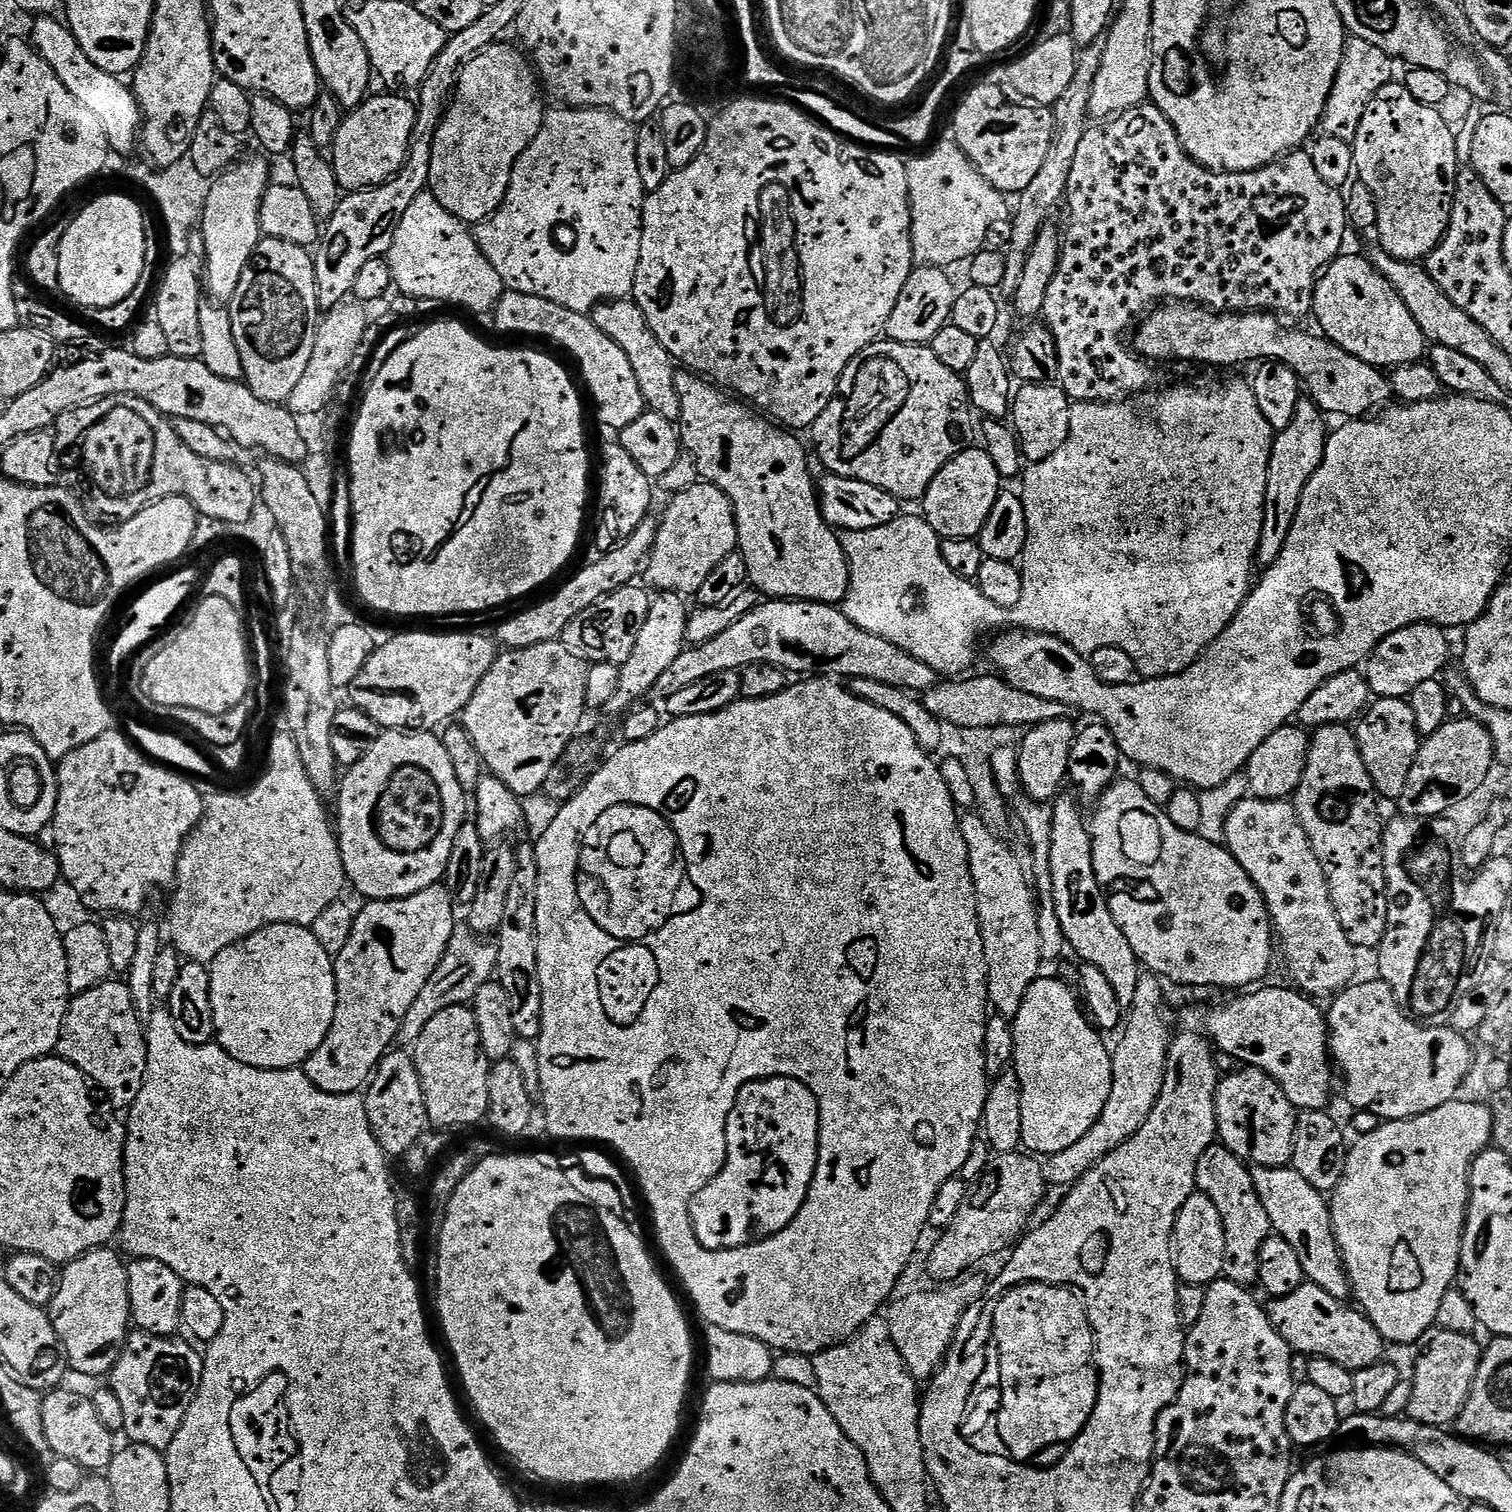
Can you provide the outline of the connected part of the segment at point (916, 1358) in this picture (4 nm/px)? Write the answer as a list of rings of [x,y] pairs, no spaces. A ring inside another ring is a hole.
[[[968,1284],[948,1286],[945,1292],[912,1292],[909,1296],[893,1299],[886,1312],[888,1329],[902,1354],[902,1362],[918,1382],[931,1381],[953,1351],[952,1339],[960,1328],[960,1319],[971,1302],[972,1288]],[[960,1287],[961,1288],[956,1288]],[[892,1308],[892,1309],[891,1309]]]

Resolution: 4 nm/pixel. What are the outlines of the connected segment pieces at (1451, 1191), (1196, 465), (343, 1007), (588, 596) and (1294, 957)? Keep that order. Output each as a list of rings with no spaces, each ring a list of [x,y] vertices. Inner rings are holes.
[[[1457,1098],[1438,1106],[1438,1110],[1430,1110],[1426,1114],[1418,1114],[1409,1120],[1390,1120],[1381,1123],[1380,1128],[1356,1140],[1348,1149],[1346,1170],[1342,1174],[1342,1182],[1336,1191],[1331,1193],[1332,1229],[1336,1231],[1336,1244],[1340,1255],[1344,1258],[1344,1268],[1348,1271],[1348,1282],[1351,1295],[1356,1296],[1359,1305],[1368,1321],[1383,1334],[1385,1341],[1392,1344],[1415,1345],[1436,1324],[1438,1306],[1442,1306],[1442,1298],[1457,1283],[1460,1271],[1460,1247],[1464,1237],[1464,1224],[1468,1220],[1468,1179],[1472,1173],[1472,1164],[1478,1154],[1493,1143],[1492,1112],[1487,1103],[1475,1104],[1472,1100]]]
[[[1247,379],[1232,380],[1229,384],[1218,385],[1217,388],[1191,388],[1188,384],[1181,388],[1172,388],[1161,398],[1160,405],[1156,408],[1156,420],[1139,416],[1130,405],[1128,402],[1073,403],[1070,410],[1070,434],[1066,442],[1062,442],[1062,447],[1054,450],[1050,458],[1025,467],[1022,473],[1024,492],[1019,493],[1019,498],[1026,510],[1028,541],[1018,564],[1022,574],[1022,602],[1018,602],[1018,606],[999,608],[983,598],[976,598],[973,604],[968,604],[970,582],[966,578],[958,578],[958,574],[954,574],[954,570],[946,566],[940,549],[940,535],[919,515],[916,517],[902,514],[894,522],[890,522],[890,526],[878,526],[878,530],[843,533],[842,543],[848,559],[848,593],[842,601],[842,611],[846,618],[850,618],[854,626],[866,630],[866,634],[878,634],[878,638],[886,638],[886,642],[894,642],[894,646],[906,649],[914,654],[914,658],[918,658],[918,662],[926,662],[930,670],[944,678],[963,677],[967,673],[964,671],[975,662],[976,643],[980,640],[976,632],[988,632],[991,628],[1000,630],[1005,626],[1026,632],[1045,632],[1047,636],[1056,636],[1066,641],[1074,651],[1085,654],[1097,652],[1106,646],[1121,648],[1126,650],[1126,654],[1130,654],[1130,658],[1134,658],[1134,666],[1138,666],[1140,676],[1144,678],[1187,672],[1188,667],[1199,660],[1206,649],[1224,633],[1226,626],[1230,626],[1254,587],[1252,568],[1257,563],[1256,551],[1262,535],[1267,470],[1270,466],[1274,433],[1270,422],[1262,418],[1262,410],[1258,410],[1258,398],[1254,398],[1254,390]],[[911,592],[917,592],[924,605],[913,612],[904,612],[904,603]]]
[[[443,883],[430,886],[418,894],[410,894],[406,898],[368,900],[365,905],[364,909],[356,912],[354,930],[350,930],[350,939],[342,949],[342,954],[334,958],[336,969],[334,1022],[322,1046],[318,1046],[314,1055],[302,1065],[310,1082],[314,1082],[318,1090],[326,1090],[326,1094],[359,1093],[371,1081],[381,1060],[397,1043],[400,1027],[404,1024],[406,1014],[410,1014],[410,1006],[418,1002],[422,986],[430,982],[434,970],[438,970],[442,958],[448,953],[448,943],[458,923],[457,905]]]
[[[655,519],[643,520],[638,526],[638,530],[634,530],[634,534],[630,534],[630,538],[623,540],[612,551],[603,553],[596,558],[600,560],[586,565],[581,572],[574,573],[553,596],[548,596],[545,600],[538,601],[533,608],[528,608],[525,612],[510,617],[497,632],[494,632],[495,639],[508,650],[529,648],[538,646],[542,642],[560,640],[566,626],[570,626],[570,622],[574,622],[574,618],[578,618],[578,614],[582,614],[582,610],[590,610],[590,606],[594,606],[594,602],[598,602],[614,590],[625,588],[626,585],[633,583],[639,572],[641,575],[642,569],[647,565],[648,555],[652,553],[657,527]]]
[[[1246,798],[1238,802],[1230,818],[1226,820],[1223,845],[1236,859],[1238,866],[1246,870],[1246,874],[1254,882],[1254,886],[1258,886],[1266,902],[1279,951],[1280,948],[1284,951],[1284,964],[1292,975],[1291,983],[1309,998],[1321,998],[1320,996],[1332,998],[1343,992],[1357,979],[1358,949],[1348,941],[1346,930],[1342,930],[1342,922],[1338,922],[1338,914],[1330,898],[1326,874],[1322,874],[1322,866],[1310,846],[1310,838],[1306,838],[1306,830],[1302,830],[1302,822],[1296,813],[1295,803],[1288,800],[1255,798]]]

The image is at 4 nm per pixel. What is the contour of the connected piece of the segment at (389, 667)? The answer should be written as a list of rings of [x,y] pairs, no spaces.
[[[432,632],[393,635],[390,642],[372,653],[366,666],[362,666],[362,674],[354,678],[350,689],[351,707],[374,718],[382,730],[436,730],[439,724],[444,726],[455,721],[496,661],[498,644],[488,636],[480,632],[448,632],[445,636],[435,636]]]

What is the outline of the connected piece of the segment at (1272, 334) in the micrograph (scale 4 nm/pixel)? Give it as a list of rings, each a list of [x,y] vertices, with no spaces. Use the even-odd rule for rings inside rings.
[[[1164,302],[1153,308],[1135,329],[1134,348],[1149,362],[1189,360],[1192,364],[1213,364],[1216,368],[1248,364],[1251,360],[1281,360],[1295,370],[1307,395],[1329,417],[1364,418],[1393,399],[1389,377],[1381,369],[1362,362],[1362,358],[1354,358],[1354,354],[1346,354],[1346,350],[1323,335],[1311,336],[1280,324],[1283,324],[1281,317],[1271,312],[1219,313],[1199,304]]]

